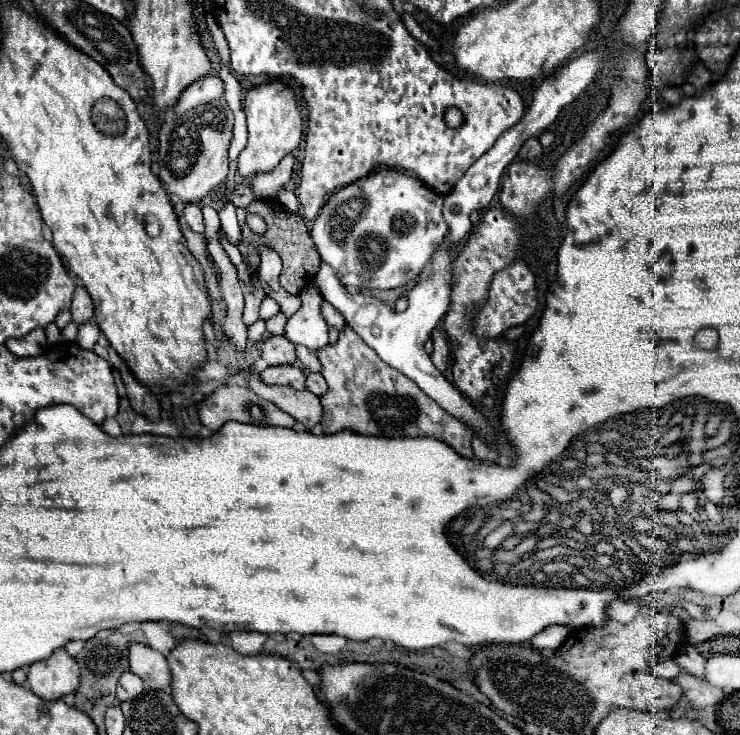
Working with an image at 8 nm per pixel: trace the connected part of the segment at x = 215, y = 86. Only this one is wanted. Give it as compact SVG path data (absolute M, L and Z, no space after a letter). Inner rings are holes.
M209 75L209 77L199 79L197 83L193 83L185 89L185 93L181 95L175 111L189 111L193 107L205 105L213 99L221 99L223 93L225 93L223 81L217 75Z

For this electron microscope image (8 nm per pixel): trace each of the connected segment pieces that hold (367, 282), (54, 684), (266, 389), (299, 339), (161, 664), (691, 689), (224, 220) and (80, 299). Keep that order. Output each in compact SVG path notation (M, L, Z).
M381 169L333 193L321 207L311 229L311 237L321 259L337 271L337 277L345 287L399 289L419 277L421 269L429 263L431 253L443 241L447 225L443 221L441 209L443 197L421 183L421 179L397 169Z
M61 647L45 661L37 661L27 669L27 687L41 699L51 701L73 693L79 685L77 661Z
M257 371L247 373L249 387L263 399L275 403L279 409L307 425L311 421L311 427L321 421L321 403L319 397L313 395L311 391L303 389L291 389L291 387L269 387L267 383L261 383L261 375Z
M307 287L305 291L301 291L300 298L303 299L303 305L293 317L287 319L285 337L295 345L305 345L317 351L329 343L329 327L319 311L323 299L315 287Z
M135 641L129 643L129 669L151 689L165 689L171 685L171 673L165 655L149 645Z
M681 671L681 675L675 679L675 683L681 685L683 695L687 697L687 701L695 707L695 709L707 709L707 707L717 707L721 703L723 691L719 687L709 685L707 681L701 681L685 671Z
M225 203L219 211L219 217L221 217L221 227L227 235L227 239L231 243L237 243L239 237L241 237L241 229L239 229L239 223L237 223L237 215L235 215L235 205L233 203Z
M83 287L75 289L73 301L71 301L71 315L73 315L73 321L77 325L85 323L85 321L89 321L93 317L93 301L91 301L89 293Z

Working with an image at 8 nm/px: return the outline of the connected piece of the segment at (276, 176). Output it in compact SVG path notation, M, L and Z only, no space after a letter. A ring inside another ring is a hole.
M287 155L275 171L257 175L257 179L253 181L253 191L257 199L277 199L279 191L285 187L285 183L289 183L293 175L293 165L295 165L293 155Z

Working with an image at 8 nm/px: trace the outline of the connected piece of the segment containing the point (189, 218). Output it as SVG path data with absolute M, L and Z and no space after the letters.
M189 203L183 211L183 217L185 221L189 223L189 227L197 233L205 233L205 223L203 223L203 213L201 213L201 207L199 205L193 205Z

